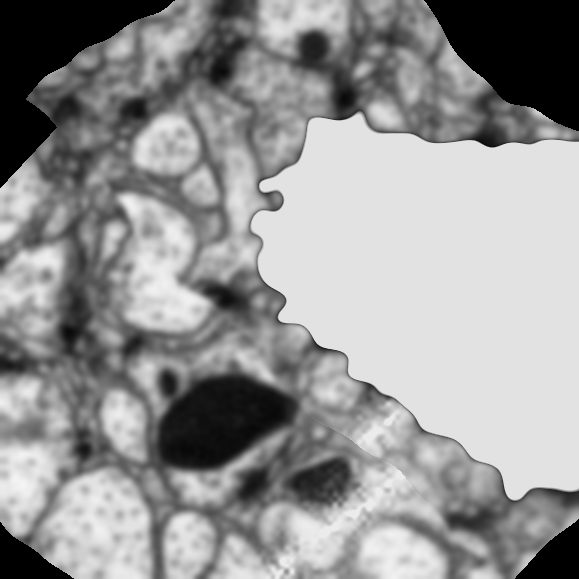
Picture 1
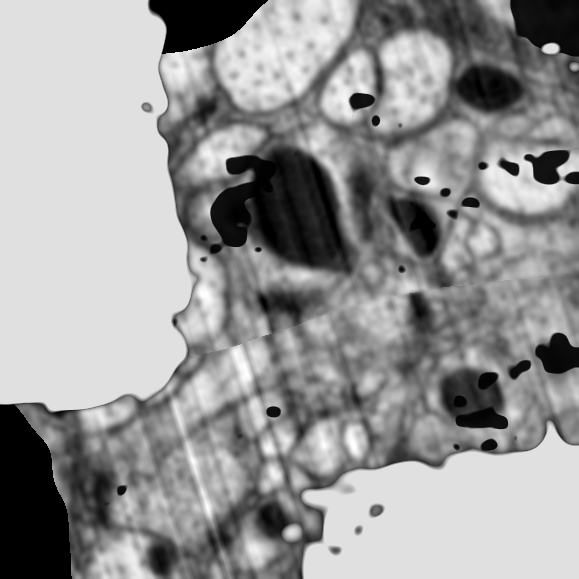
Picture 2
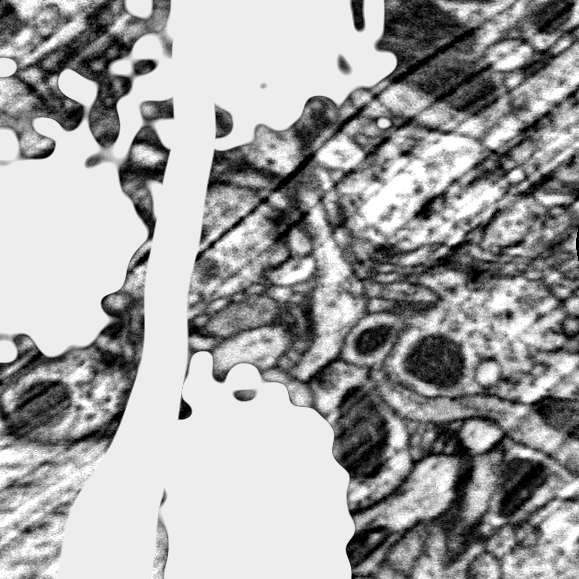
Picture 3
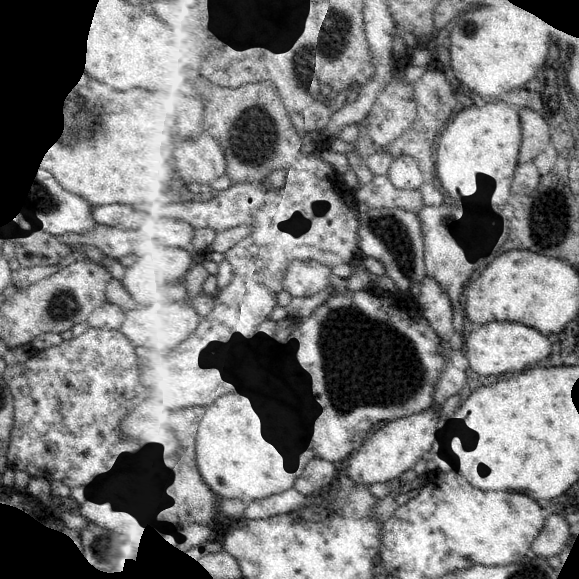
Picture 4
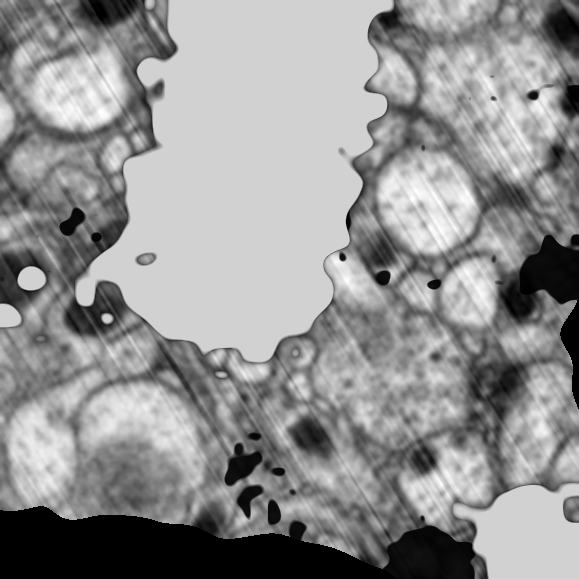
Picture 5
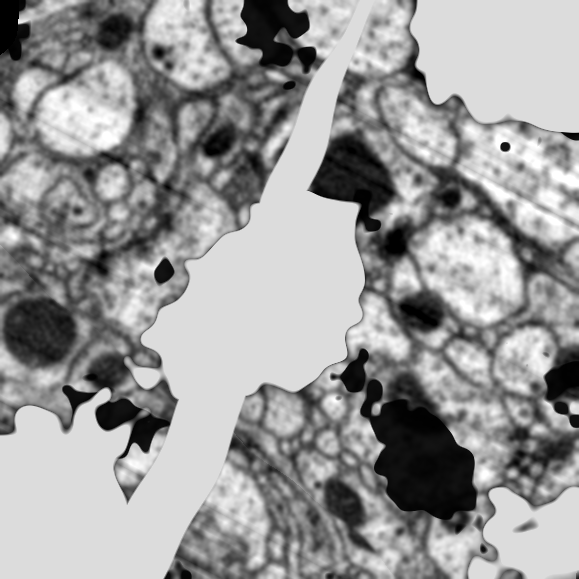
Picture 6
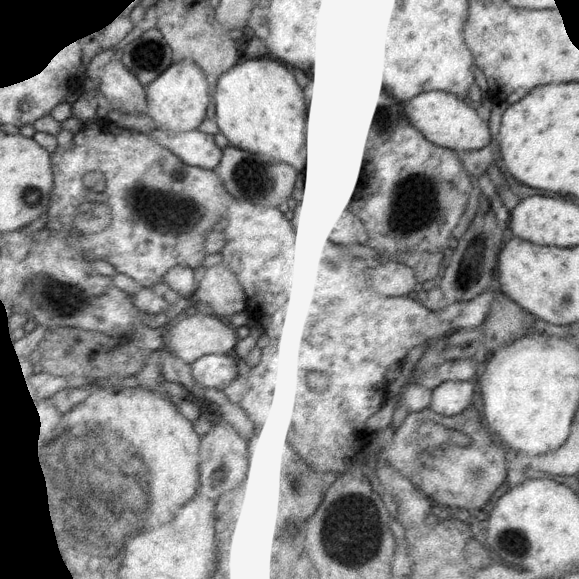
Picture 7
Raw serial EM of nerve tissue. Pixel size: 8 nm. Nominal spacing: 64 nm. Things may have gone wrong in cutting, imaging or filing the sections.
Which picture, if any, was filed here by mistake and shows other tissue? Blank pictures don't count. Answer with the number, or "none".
3

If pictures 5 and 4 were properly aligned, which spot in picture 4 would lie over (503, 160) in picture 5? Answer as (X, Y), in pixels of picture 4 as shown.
(260, 531)

